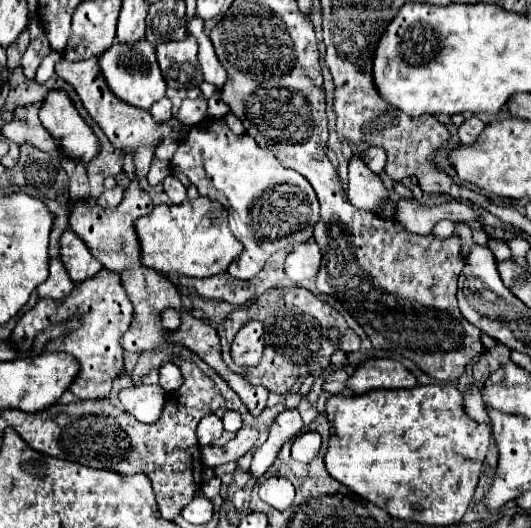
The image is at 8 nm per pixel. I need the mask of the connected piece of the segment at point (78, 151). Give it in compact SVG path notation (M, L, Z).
M51 90L41 106L41 124L55 136L59 148L73 160L89 162L99 150L99 140L89 124L79 116L71 98L63 90Z

